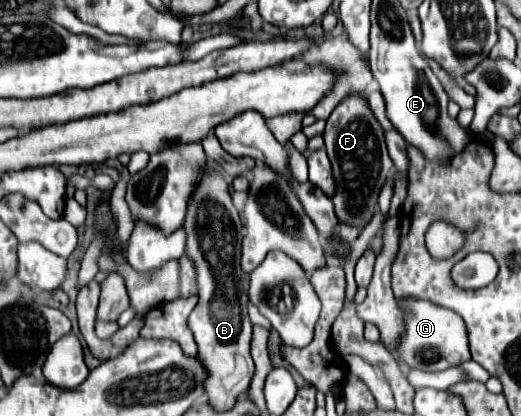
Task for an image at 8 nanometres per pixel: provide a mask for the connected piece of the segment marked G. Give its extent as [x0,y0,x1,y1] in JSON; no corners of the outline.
[395,296,471,372]

